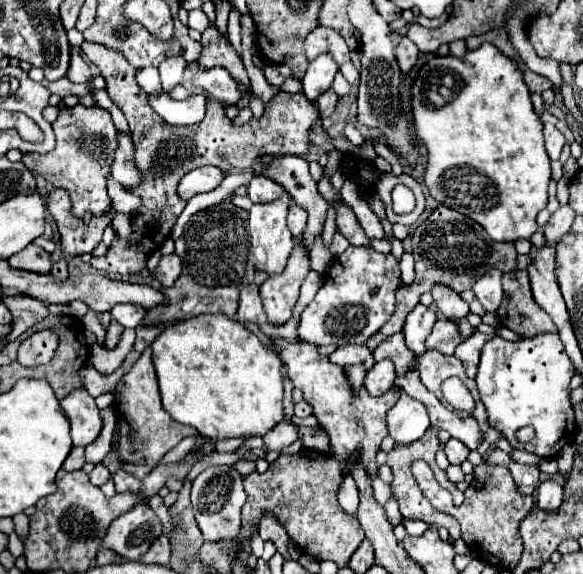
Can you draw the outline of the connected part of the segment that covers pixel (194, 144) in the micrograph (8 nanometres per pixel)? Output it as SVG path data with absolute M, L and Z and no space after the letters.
M83 42L81 50L85 56L101 70L105 78L105 90L109 98L123 110L131 140L135 146L133 164L141 174L139 186L131 192L141 198L141 206L135 214L131 214L131 236L113 238L109 252L101 258L91 258L91 266L103 270L107 274L133 276L145 270L145 262L153 250L157 250L171 234L173 224L185 208L185 200L177 196L177 184L181 178L201 166L217 166L223 172L231 170L247 170L255 162L255 158L265 154L295 154L307 156L309 148L309 128L319 118L319 108L305 94L287 94L279 92L267 106L261 120L251 118L247 124L235 126L225 116L225 104L207 98L207 114L199 124L193 126L171 126L155 110L151 110L147 102L147 94L135 82L135 68L123 58L123 54L115 54L115 50L107 50L105 46L95 46L93 42Z

